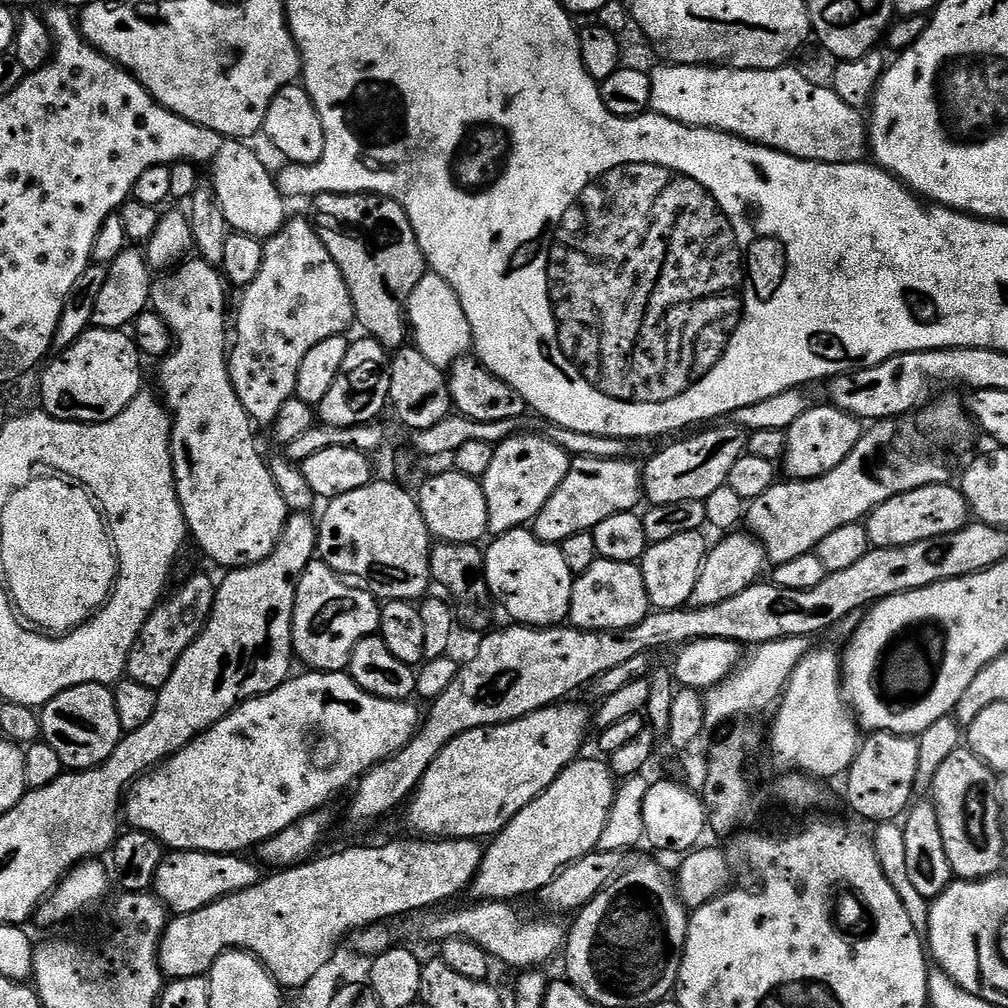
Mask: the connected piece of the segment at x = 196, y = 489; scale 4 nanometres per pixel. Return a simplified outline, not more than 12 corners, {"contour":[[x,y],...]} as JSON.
{"contour":[[221,271],[153,279],[172,473],[191,539],[224,570],[290,515],[230,382]]}

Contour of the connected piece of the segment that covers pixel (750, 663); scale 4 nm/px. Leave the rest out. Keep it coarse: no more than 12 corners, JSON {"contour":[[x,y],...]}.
{"contour":[[807,636],[755,645],[703,693],[705,725],[771,709]]}

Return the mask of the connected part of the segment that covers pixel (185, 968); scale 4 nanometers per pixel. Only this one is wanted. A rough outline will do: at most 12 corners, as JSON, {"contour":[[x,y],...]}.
{"contour":[[485,845],[344,848],[173,915],[169,981],[253,952],[299,990],[346,938],[467,893]]}

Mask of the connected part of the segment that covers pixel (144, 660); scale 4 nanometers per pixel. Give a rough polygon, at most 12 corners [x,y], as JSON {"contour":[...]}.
{"contour":[[192,576],[157,604],[127,679],[157,690],[208,624],[215,579]]}

